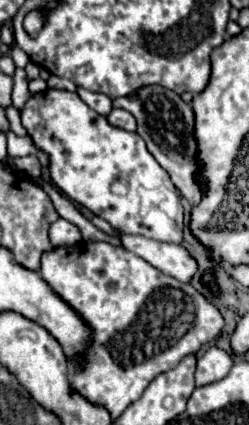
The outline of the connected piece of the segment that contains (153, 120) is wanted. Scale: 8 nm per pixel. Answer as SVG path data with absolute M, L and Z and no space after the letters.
M148 86L140 88L140 92L134 92L132 96L116 98L114 108L128 110L138 120L138 134L144 138L148 150L158 160L158 164L170 174L176 188L182 192L184 198L188 198L190 204L200 204L204 196L204 186L198 180L200 174L200 156L198 156L198 140L194 136L194 110L190 104L186 104L176 92L160 86Z

